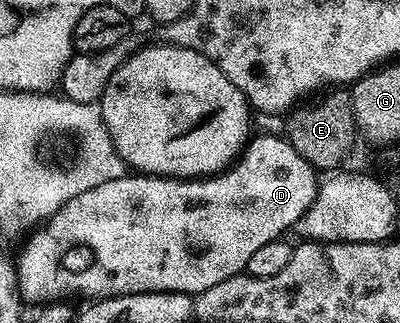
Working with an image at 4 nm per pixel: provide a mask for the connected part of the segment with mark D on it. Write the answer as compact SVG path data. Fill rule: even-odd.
M258 136L247 143L244 151L229 168L213 175L201 178L175 178L172 176L147 176L145 174L127 174L119 180L106 182L84 194L69 200L56 214L45 221L37 230L29 233L30 241L26 244L24 256L17 259L18 290L23 301L35 300L38 306L61 301L63 298L74 298L77 292L94 296L90 298L109 298L112 296L135 296L145 292L184 292L197 294L208 290L208 286L216 286L216 282L224 282L228 278L245 273L248 258L273 240L281 240L286 231L293 229L302 216L312 206L316 191L316 170L300 156L291 146L290 141L278 136Z

